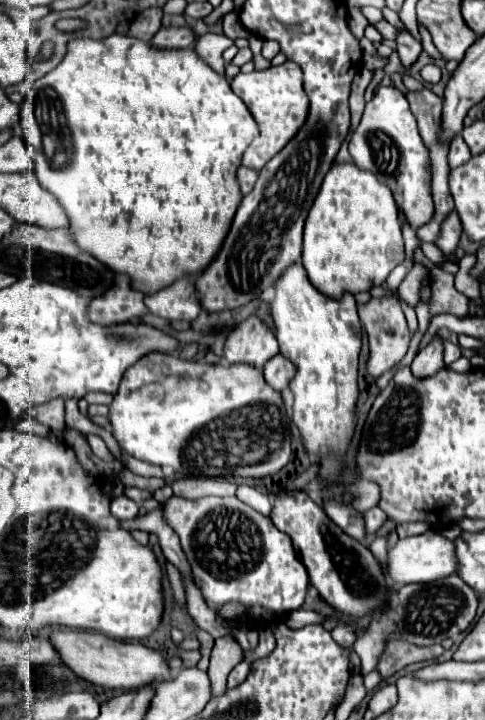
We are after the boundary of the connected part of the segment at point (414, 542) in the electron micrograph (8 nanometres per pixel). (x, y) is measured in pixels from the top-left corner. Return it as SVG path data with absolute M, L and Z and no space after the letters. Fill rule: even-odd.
M428 530L420 536L398 540L398 544L388 550L388 570L390 570L390 578L398 586L414 584L414 582L424 584L424 582L434 582L444 576L456 574L458 572L458 558L456 558L452 540L444 538L442 534L438 534L434 530Z

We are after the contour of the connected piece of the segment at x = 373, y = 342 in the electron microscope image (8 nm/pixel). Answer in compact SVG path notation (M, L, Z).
M382 298L382 300L370 300L368 304L358 306L358 314L362 320L362 326L366 328L368 340L370 340L370 358L368 358L368 372L370 376L378 378L380 374L388 372L394 364L398 364L410 346L410 330L406 326L406 318L402 314L402 308L396 298Z

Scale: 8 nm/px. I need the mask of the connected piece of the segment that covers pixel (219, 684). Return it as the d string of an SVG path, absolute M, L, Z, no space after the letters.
M228 634L224 638L218 638L214 642L212 656L210 656L210 668L208 668L214 696L226 690L226 678L238 662L242 662L242 648L236 644L234 636Z

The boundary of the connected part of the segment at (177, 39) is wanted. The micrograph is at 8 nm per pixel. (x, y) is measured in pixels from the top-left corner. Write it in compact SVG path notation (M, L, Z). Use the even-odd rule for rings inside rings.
M190 26L186 28L160 28L156 32L156 36L150 40L150 44L158 50L164 50L164 48L174 48L174 50L182 50L182 48L188 48L190 44L194 42L194 32Z

